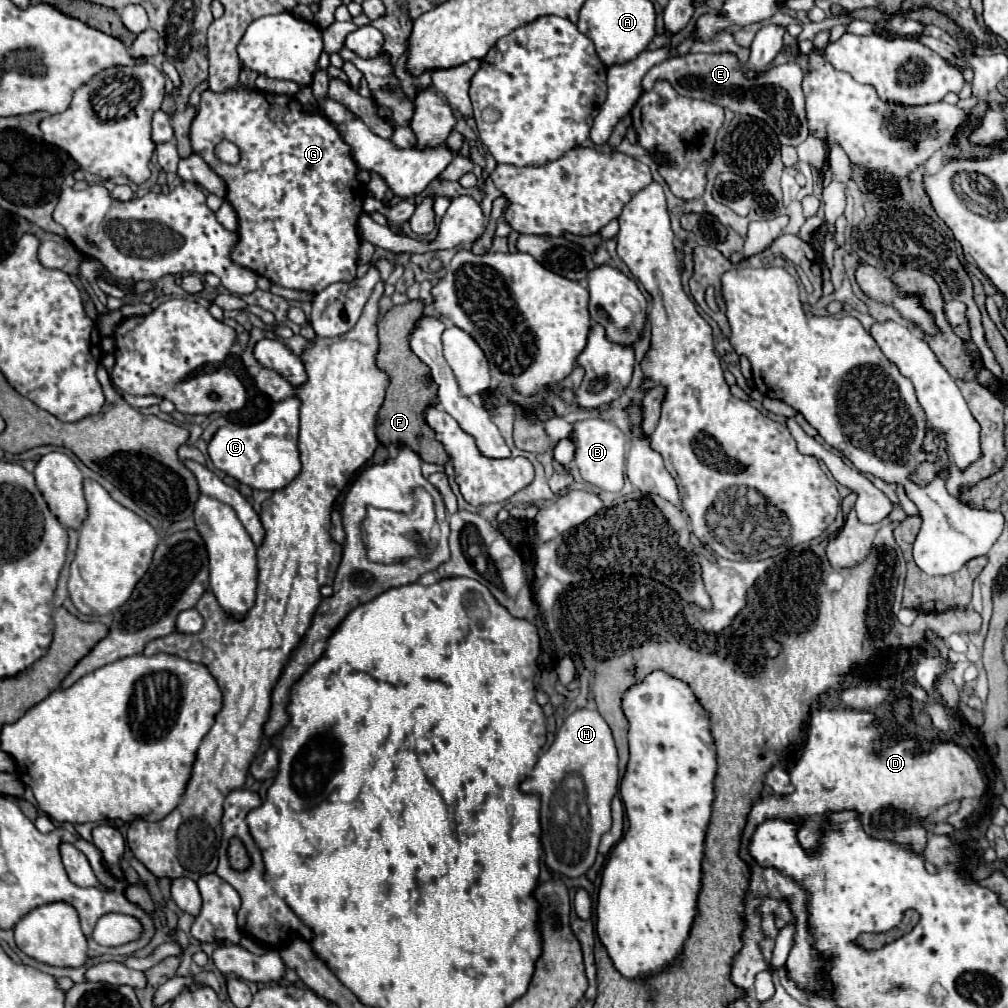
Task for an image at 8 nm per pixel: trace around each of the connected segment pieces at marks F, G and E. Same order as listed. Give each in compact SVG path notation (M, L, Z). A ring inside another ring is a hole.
M407 302L403 306L393 306L377 324L379 332L379 352L375 356L375 362L379 368L389 376L389 386L385 394L385 406L381 406L377 414L377 442L383 446L399 446L407 444L409 448L415 448L419 452L423 462L431 464L447 464L447 454L443 446L433 438L433 430L423 422L423 408L435 402L437 386L429 376L427 366L411 352L409 348L409 332L413 330L413 322L421 316L423 302Z
M245 84L223 92L203 90L199 112L191 122L191 148L217 176L225 180L225 200L231 206L235 202L233 208L239 218L239 242L233 250L233 260L237 264L251 268L279 286L311 294L321 292L329 284L351 282L355 278L361 246L357 220L363 212L367 192L365 184L357 180L359 166L353 160L351 146L319 108L303 110L297 98L289 94L267 94ZM221 140L231 140L241 150L241 160L237 164L225 164L215 156L215 146Z
M689 52L685 56L669 58L653 66L643 78L643 90L651 90L653 84L663 78L681 96L707 100L721 108L729 108L737 114L749 114L765 120L775 130L783 146L799 146L809 136L805 120L805 98L801 92L803 70L793 60L783 66L771 66L767 72L763 72L763 76L747 80L747 76L743 76L743 66L739 58L731 52L721 52L721 54Z

